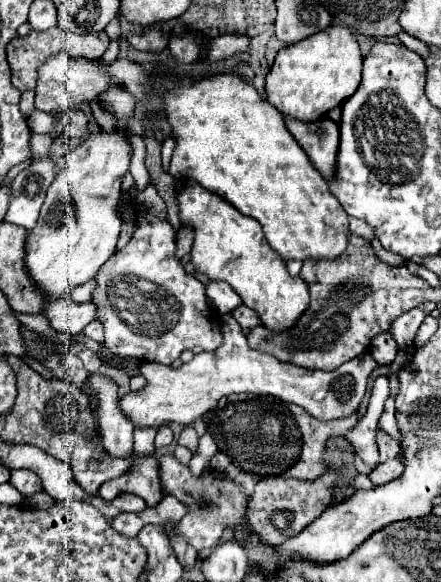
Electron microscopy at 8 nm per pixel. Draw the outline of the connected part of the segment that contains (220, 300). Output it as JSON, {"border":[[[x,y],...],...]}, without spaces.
{"border":[[[208,282],[206,296],[220,314],[230,314],[236,306],[242,304],[242,298],[226,282]]]}

